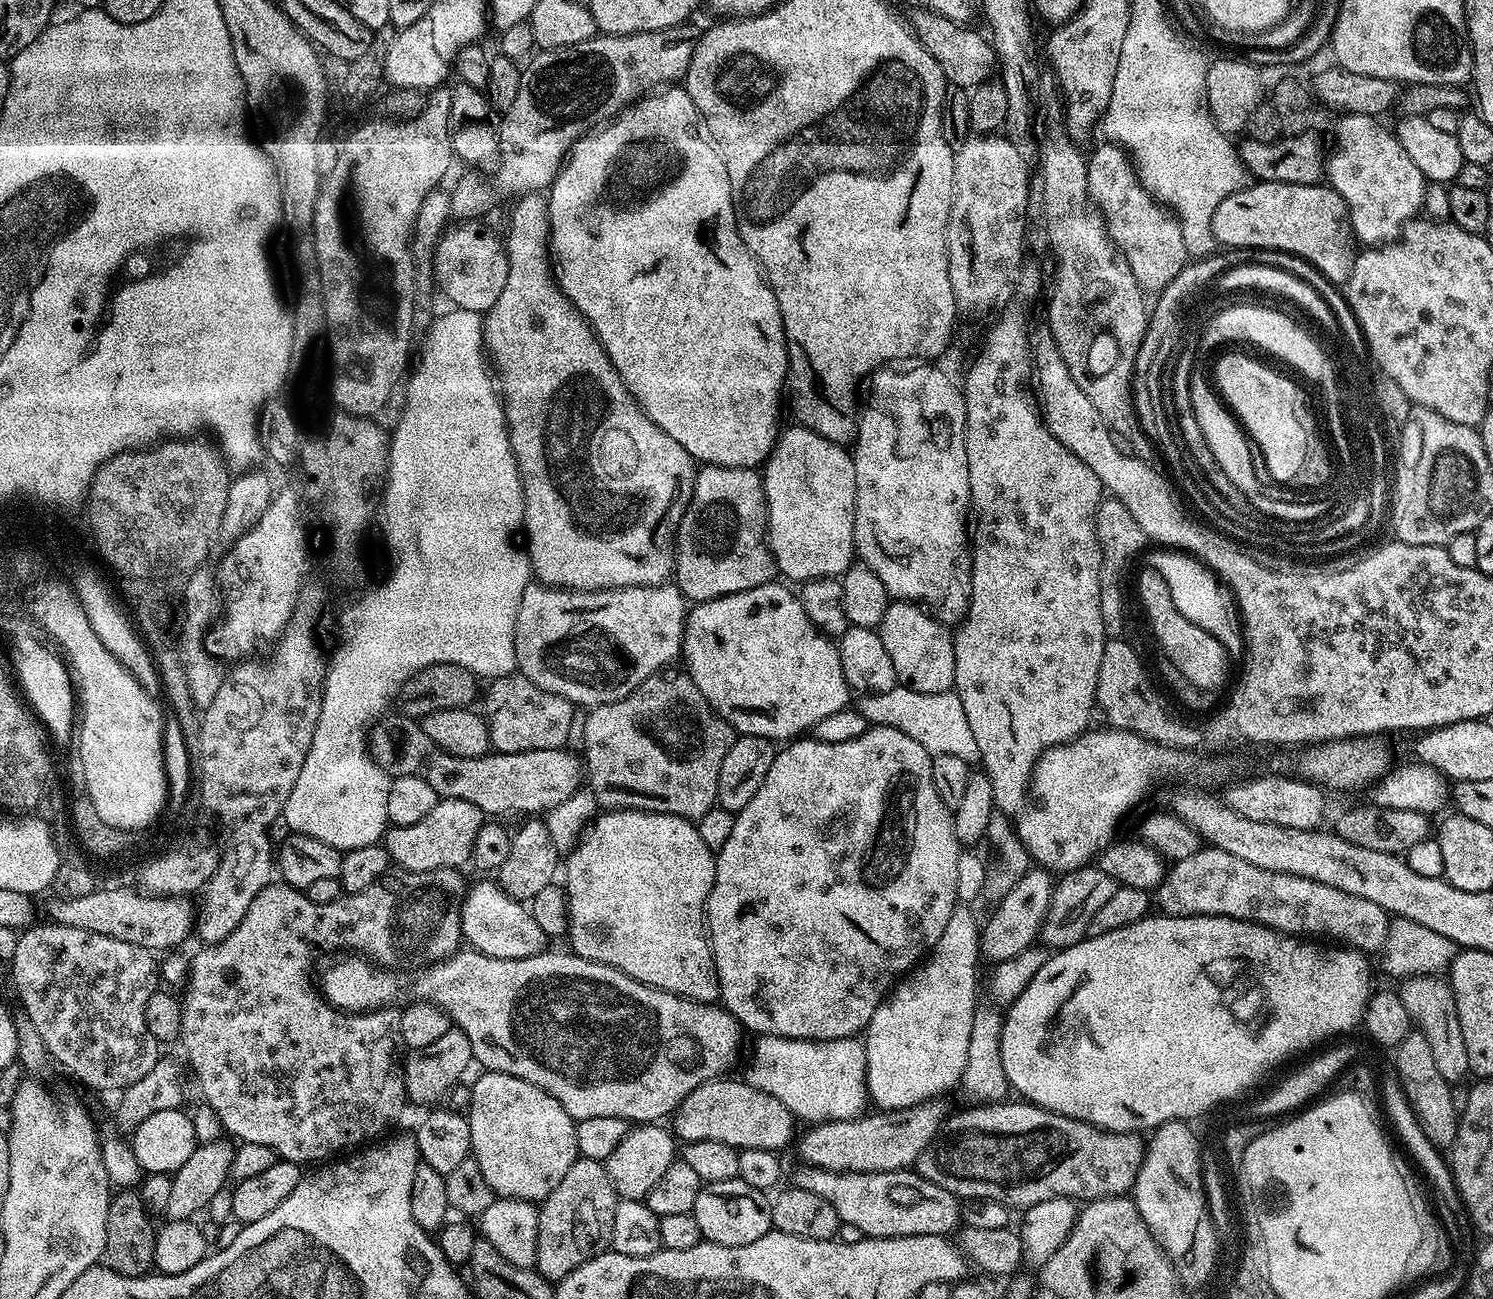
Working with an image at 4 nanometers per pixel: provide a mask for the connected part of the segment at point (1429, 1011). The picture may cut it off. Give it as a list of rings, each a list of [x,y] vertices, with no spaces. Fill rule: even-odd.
[[[1439,975],[1413,976],[1405,979],[1398,991],[1406,1010],[1410,1014],[1413,1025],[1423,1033],[1430,1042],[1430,1050],[1434,1053],[1434,1063],[1442,1073],[1446,1082],[1456,1086],[1463,1076],[1469,1075],[1469,1060],[1466,1059],[1466,1045],[1462,1038],[1462,1026],[1458,1023],[1458,1006],[1454,1006],[1454,994],[1447,979]]]

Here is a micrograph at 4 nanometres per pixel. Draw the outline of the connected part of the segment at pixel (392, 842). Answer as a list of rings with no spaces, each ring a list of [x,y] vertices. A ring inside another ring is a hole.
[[[440,798],[434,810],[430,810],[422,822],[414,822],[414,826],[389,827],[382,837],[382,843],[388,851],[389,861],[397,869],[406,872],[459,869],[460,864],[467,865],[471,861],[474,838],[478,838],[478,830],[485,822],[484,812],[471,802],[462,802],[458,798]]]

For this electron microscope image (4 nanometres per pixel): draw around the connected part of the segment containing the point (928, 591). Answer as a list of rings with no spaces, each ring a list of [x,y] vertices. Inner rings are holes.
[[[920,362],[915,366],[908,366],[905,372],[895,372],[895,367],[885,366],[872,373],[870,377],[870,383],[872,383],[872,389],[868,392],[868,401],[863,401],[862,407],[858,412],[858,419],[856,421],[856,438],[854,441],[854,447],[851,449],[852,461],[854,462],[854,482],[856,483],[856,513],[854,514],[854,542],[856,543],[856,556],[859,563],[870,566],[870,570],[874,570],[874,574],[878,574],[878,578],[882,578],[882,586],[886,586],[889,597],[898,600],[911,600],[913,602],[919,602],[921,605],[927,607],[928,611],[936,617],[942,624],[949,626],[959,625],[964,616],[968,612],[970,606],[970,590],[972,589],[972,554],[970,551],[970,505],[972,499],[970,498],[970,470],[966,466],[966,402],[964,401],[964,393],[961,385],[956,384],[943,372],[940,368],[932,368],[931,363]]]

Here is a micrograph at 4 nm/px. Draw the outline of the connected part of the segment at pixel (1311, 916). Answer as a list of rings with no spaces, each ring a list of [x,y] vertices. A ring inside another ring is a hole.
[[[1202,846],[1190,854],[1190,858],[1175,861],[1165,871],[1159,888],[1155,889],[1154,900],[1158,908],[1160,904],[1159,911],[1166,916],[1229,916],[1234,920],[1248,920],[1251,924],[1273,928],[1288,938],[1325,936],[1328,939],[1325,941],[1347,946],[1363,954],[1379,953],[1383,949],[1390,925],[1389,913],[1384,912],[1382,906],[1374,906],[1374,902],[1366,902],[1366,898],[1346,894],[1346,890],[1334,890],[1334,886],[1326,886],[1310,878],[1278,874],[1274,870],[1258,870],[1258,866],[1250,866],[1250,862],[1242,862],[1242,858],[1234,858],[1234,854],[1226,854],[1226,850],[1211,846]]]

